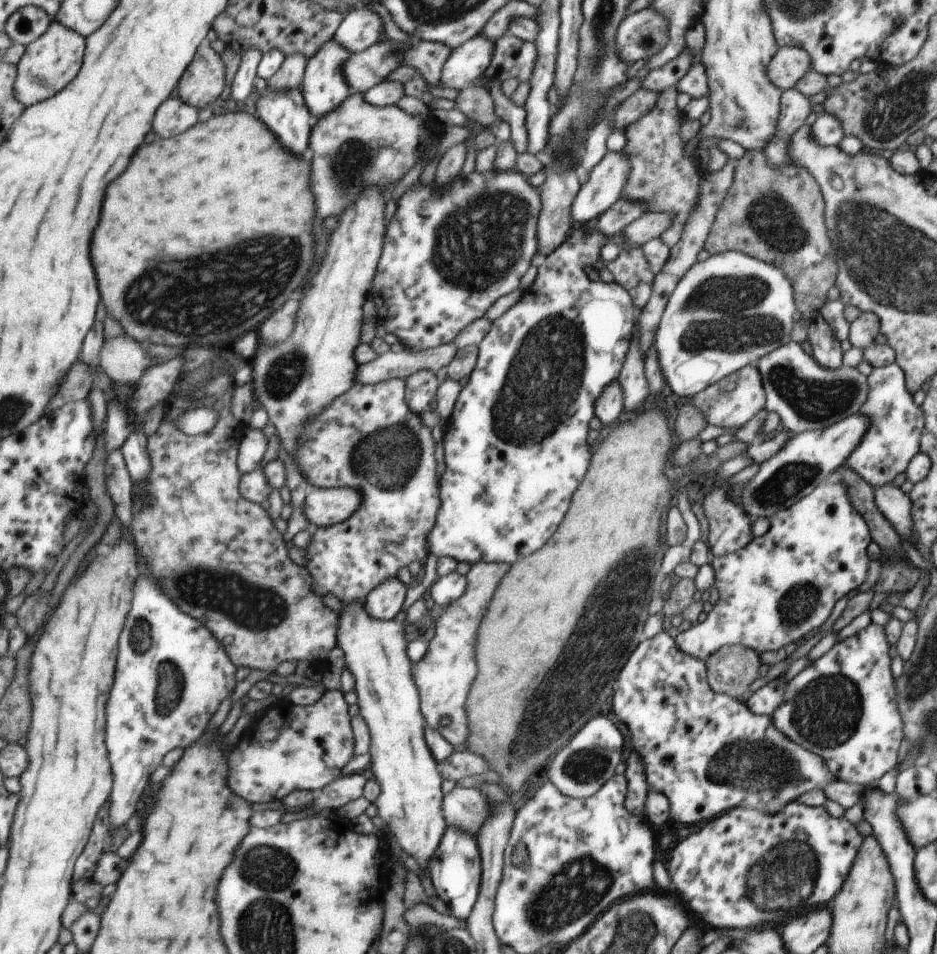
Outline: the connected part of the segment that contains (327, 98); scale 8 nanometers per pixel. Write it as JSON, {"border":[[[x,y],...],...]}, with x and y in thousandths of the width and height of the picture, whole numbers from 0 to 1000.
{"border":[[[354,40],[350,46],[346,46],[346,50],[335,61],[330,62],[327,86],[324,86],[322,94],[336,127],[361,115],[378,97],[376,88],[371,86],[369,79],[371,65],[375,64],[376,59],[378,59],[378,55],[371,52],[369,46],[363,44],[361,40]]]}

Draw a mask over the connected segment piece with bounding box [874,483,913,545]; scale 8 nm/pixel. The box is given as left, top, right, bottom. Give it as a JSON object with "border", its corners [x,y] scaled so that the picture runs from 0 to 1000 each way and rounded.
{"border":[[[952,506],[934,514],[935,531],[953,550],[958,560],[972,568],[972,525],[969,518],[965,518],[961,510]]]}

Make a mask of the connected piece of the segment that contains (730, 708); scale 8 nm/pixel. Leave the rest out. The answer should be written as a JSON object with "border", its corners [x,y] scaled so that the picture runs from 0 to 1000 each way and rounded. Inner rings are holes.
{"border":[[[704,661],[697,669],[688,670],[671,689],[661,705],[652,732],[655,751],[670,762],[672,784],[683,795],[691,827],[705,831],[714,840],[717,864],[741,864],[771,854],[781,845],[808,848],[819,853],[835,851],[847,839],[868,827],[882,827],[891,818],[886,805],[874,791],[868,790],[845,776],[839,776],[820,749],[807,749],[794,734],[759,723],[755,715],[752,694],[731,686],[714,662]],[[781,782],[783,807],[790,803],[790,822],[781,824]]]}

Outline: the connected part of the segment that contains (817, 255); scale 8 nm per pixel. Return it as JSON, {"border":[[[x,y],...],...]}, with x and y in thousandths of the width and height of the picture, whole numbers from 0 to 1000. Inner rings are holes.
{"border":[[[811,156],[796,158],[783,176],[780,197],[763,225],[750,261],[759,267],[790,264],[824,275],[832,283],[841,283],[841,291],[845,297],[850,296],[851,323],[855,331],[869,338],[869,334],[876,333],[875,323],[879,321],[882,308],[892,299],[895,288],[892,260],[884,247],[879,208],[874,192],[854,173],[824,175]],[[856,283],[867,283],[867,287],[858,287]],[[864,319],[873,321],[871,329],[867,323],[862,323]]]}

